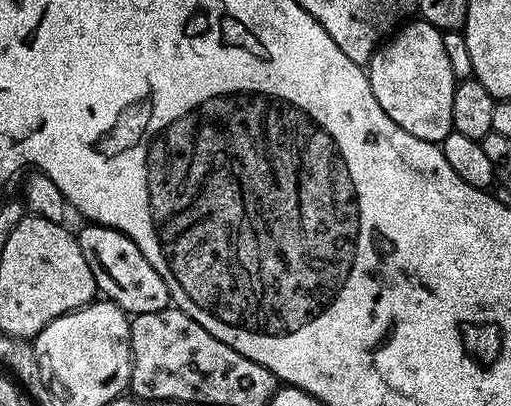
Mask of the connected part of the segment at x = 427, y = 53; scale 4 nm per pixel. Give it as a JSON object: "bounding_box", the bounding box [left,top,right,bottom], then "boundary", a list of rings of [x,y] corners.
{"bounding_box":[366,18,457,144],"boundary":[[[421,18],[404,23],[401,30],[375,49],[366,73],[381,110],[409,134],[441,144],[453,131],[453,94],[457,81],[445,55],[440,29]]]}

